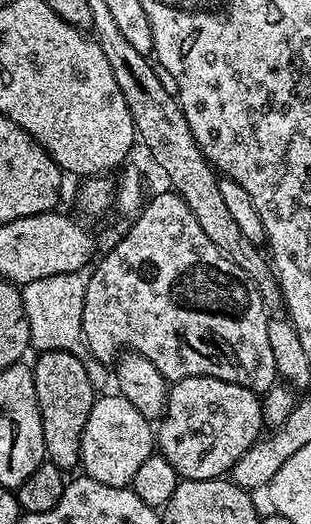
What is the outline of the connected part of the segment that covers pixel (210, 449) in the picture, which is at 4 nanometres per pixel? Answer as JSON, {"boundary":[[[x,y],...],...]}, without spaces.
{"boundary":[[[188,377],[177,380],[169,388],[166,412],[156,427],[156,447],[182,479],[220,479],[233,472],[236,461],[240,461],[240,457],[248,453],[248,449],[257,442],[263,431],[259,392],[220,381],[216,377]]]}

